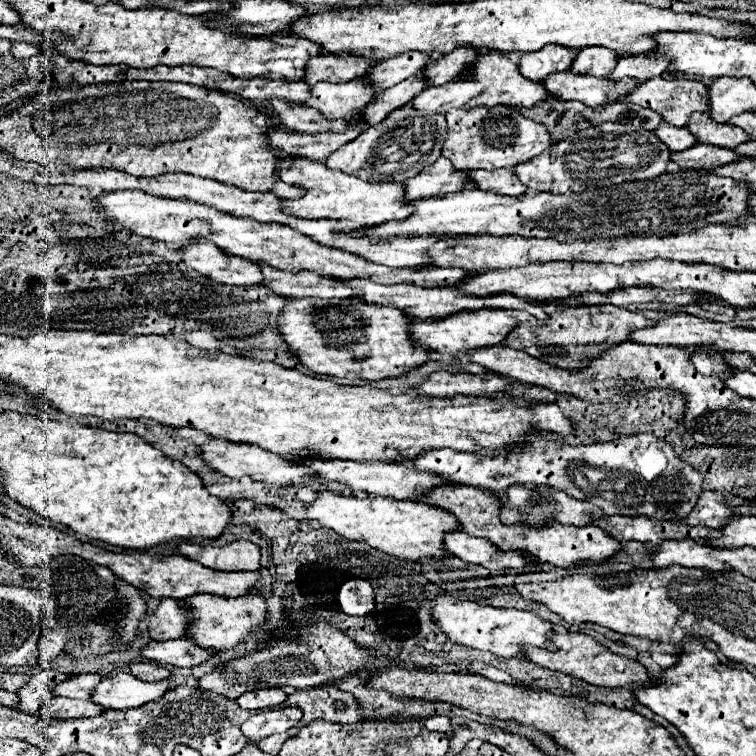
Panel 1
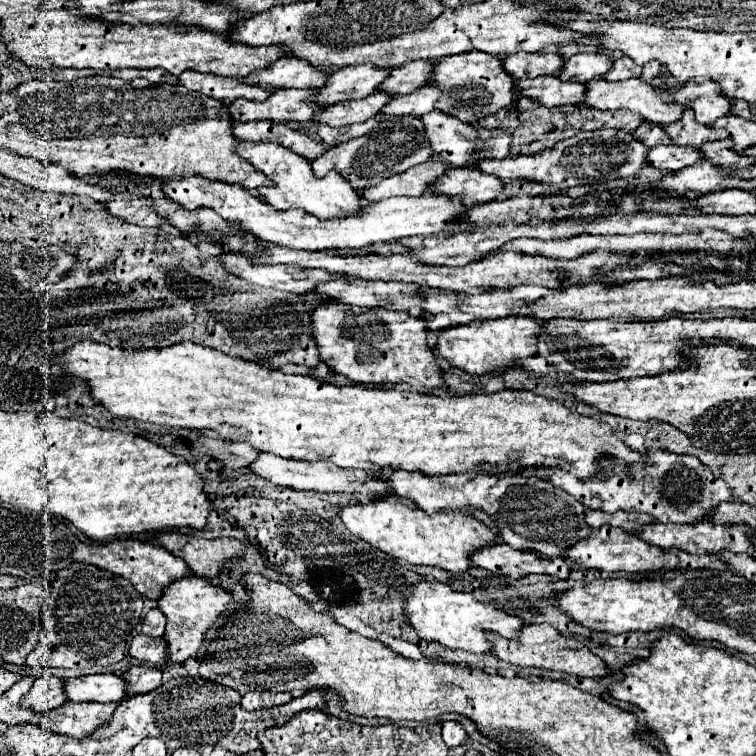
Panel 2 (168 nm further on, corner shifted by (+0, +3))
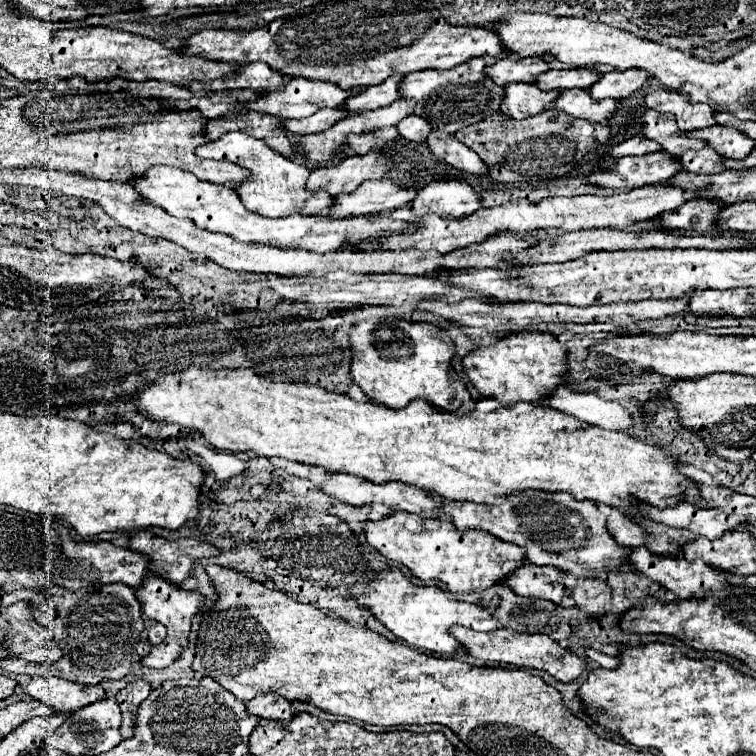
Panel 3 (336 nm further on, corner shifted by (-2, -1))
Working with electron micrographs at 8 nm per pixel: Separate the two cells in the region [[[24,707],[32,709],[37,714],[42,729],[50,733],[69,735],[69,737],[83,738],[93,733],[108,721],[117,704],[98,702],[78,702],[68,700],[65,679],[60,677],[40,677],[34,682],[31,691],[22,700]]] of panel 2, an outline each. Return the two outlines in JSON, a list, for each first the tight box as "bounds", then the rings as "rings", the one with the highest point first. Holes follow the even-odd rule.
[{"bounds":[22,677,67,717],"rings":[[[40,677],[34,682],[31,691],[24,696],[22,704],[39,717],[42,713],[60,707],[67,700],[64,678]]]},{"bounds":[37,700,117,738],"rings":[[[67,700],[60,707],[42,713],[37,722],[50,733],[83,738],[108,721],[117,704]]]}]

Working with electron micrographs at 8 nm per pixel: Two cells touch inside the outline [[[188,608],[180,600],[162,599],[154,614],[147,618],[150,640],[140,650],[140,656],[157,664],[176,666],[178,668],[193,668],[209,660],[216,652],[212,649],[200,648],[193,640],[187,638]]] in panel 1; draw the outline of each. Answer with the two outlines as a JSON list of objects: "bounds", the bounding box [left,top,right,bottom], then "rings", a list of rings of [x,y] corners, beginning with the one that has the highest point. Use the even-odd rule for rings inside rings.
[{"bounds":[147,599,188,641],"rings":[[[162,599],[154,614],[147,618],[148,634],[154,641],[167,641],[187,637],[188,608],[180,600]]]},{"bounds":[140,637,215,669],"rings":[[[187,637],[167,641],[150,640],[140,650],[140,656],[144,660],[190,669],[209,660],[215,653],[215,650],[200,648]]]}]

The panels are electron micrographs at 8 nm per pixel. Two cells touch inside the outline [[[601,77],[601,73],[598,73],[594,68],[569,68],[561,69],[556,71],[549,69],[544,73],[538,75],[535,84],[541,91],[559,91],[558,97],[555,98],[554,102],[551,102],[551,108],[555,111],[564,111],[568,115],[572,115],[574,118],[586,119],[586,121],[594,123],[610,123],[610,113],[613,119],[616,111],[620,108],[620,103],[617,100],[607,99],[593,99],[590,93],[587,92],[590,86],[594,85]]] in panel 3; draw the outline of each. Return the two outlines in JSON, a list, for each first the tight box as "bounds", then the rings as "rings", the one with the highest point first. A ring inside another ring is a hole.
[{"bounds":[535,68,601,91],"rings":[[[569,68],[556,71],[549,69],[538,75],[535,84],[541,91],[562,91],[570,89],[588,90],[601,77],[594,68]]]},{"bounds":[551,89,620,123],"rings":[[[570,89],[559,91],[558,97],[551,102],[551,108],[555,111],[564,111],[574,118],[586,119],[594,123],[610,123],[610,113],[613,119],[616,111],[620,108],[617,100],[593,99],[587,90]]]}]

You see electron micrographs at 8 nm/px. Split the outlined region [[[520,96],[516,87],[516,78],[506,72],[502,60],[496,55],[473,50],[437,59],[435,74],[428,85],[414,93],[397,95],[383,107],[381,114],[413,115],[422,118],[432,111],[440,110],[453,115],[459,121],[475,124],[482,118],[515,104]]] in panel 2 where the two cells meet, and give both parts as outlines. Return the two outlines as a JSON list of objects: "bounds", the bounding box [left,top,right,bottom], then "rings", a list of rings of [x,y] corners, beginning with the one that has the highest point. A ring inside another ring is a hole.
[{"bounds":[429,50,521,124],"rings":[[[477,50],[437,59],[435,74],[429,84],[437,85],[442,90],[435,110],[453,115],[459,121],[473,124],[508,105],[515,104],[521,96],[516,87],[516,78],[506,72],[503,61],[496,55]]]},{"bounds":[381,84,442,118],"rings":[[[428,84],[414,93],[397,95],[383,107],[381,114],[389,116],[413,115],[422,118],[435,111],[435,105],[440,100],[442,90],[439,86]]]}]

